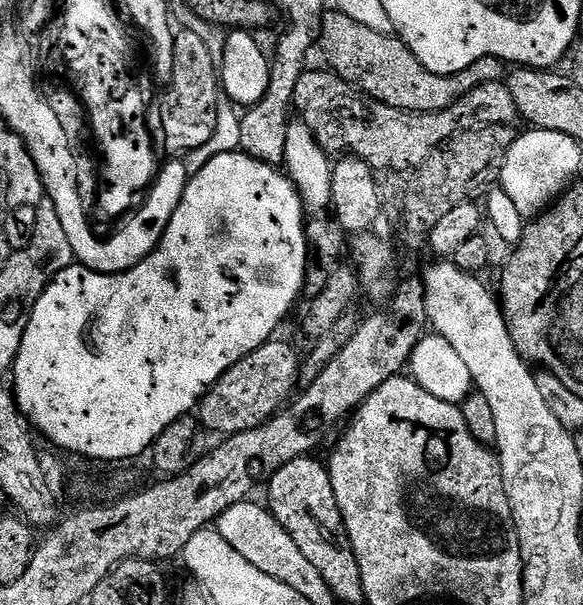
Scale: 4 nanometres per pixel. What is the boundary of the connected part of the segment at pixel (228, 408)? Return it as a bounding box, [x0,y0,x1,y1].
[196,341,300,437]

